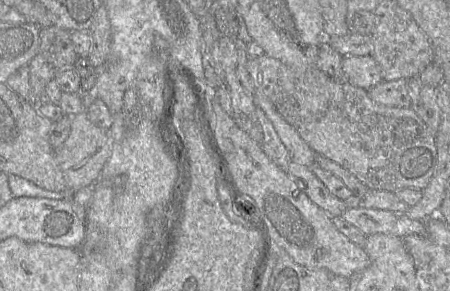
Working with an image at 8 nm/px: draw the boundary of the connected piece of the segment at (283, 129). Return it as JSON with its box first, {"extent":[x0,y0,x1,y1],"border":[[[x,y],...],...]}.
{"extent":[255,90,316,167],"border":[[[255,90],[255,105],[261,108],[272,122],[279,138],[289,152],[290,160],[300,165],[313,167],[316,153],[301,138],[296,129],[277,112],[273,103],[261,92]]]}

